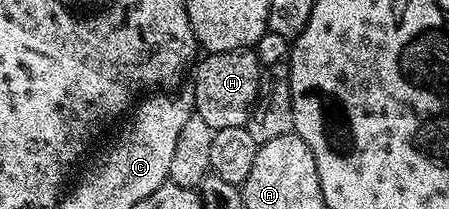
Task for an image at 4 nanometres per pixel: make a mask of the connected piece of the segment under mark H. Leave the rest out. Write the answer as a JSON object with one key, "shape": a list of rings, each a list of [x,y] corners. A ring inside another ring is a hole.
{"shape":[[[236,49],[222,53],[205,53],[202,61],[198,63],[197,70],[193,73],[193,94],[191,100],[193,108],[199,119],[207,123],[207,127],[216,131],[223,127],[239,127],[245,125],[249,119],[249,110],[257,100],[257,88],[261,82],[263,61],[256,57],[253,49]]]}

